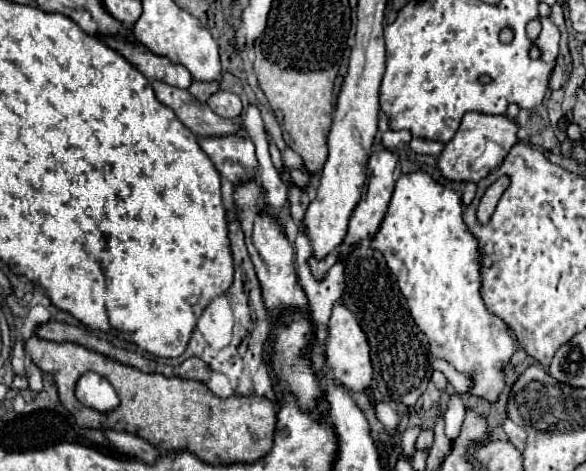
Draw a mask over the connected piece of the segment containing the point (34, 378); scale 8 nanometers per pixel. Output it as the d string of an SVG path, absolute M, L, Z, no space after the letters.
M34 364L31 367L31 374L27 376L29 388L32 391L40 392L43 388L43 372Z

